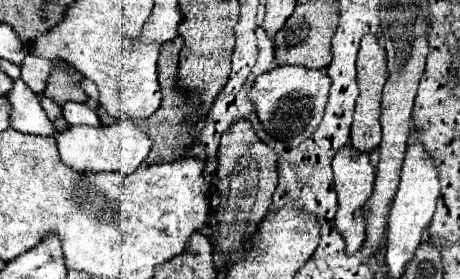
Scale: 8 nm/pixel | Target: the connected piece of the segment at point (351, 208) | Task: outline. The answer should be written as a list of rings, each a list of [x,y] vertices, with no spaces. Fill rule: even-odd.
[[[350,145],[342,147],[334,159],[332,159],[332,171],[334,171],[334,191],[338,195],[338,211],[334,217],[334,227],[342,235],[346,243],[346,253],[354,255],[360,251],[364,241],[364,217],[362,207],[366,199],[372,195],[372,183],[374,183],[374,167],[370,165],[368,153],[360,153],[352,149]]]

